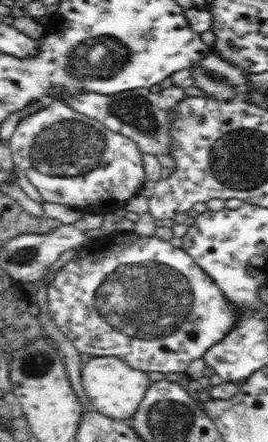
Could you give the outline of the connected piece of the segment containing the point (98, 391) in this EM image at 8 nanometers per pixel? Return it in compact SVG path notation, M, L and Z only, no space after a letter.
M92 356L80 373L85 395L87 395L88 401L93 404L95 412L126 421L137 411L147 388L152 384L147 372L136 370L122 359L113 356Z

